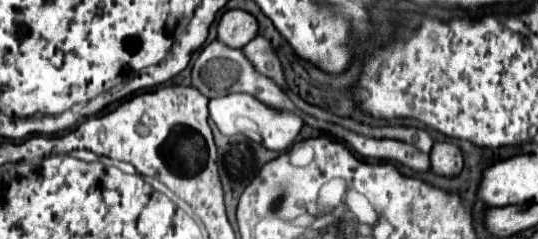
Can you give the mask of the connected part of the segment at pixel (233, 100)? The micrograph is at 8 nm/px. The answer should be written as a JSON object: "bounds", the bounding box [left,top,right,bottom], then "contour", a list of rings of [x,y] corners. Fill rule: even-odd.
{"bounds":[209,94,303,152],"contour":[[[229,94],[229,96],[209,100],[209,116],[221,134],[225,134],[225,136],[243,134],[243,136],[251,138],[253,142],[263,144],[265,148],[275,150],[275,152],[285,152],[295,142],[295,138],[303,126],[299,116],[295,116],[291,112],[275,112],[275,110],[263,106],[259,100],[255,100],[249,94]]]}

